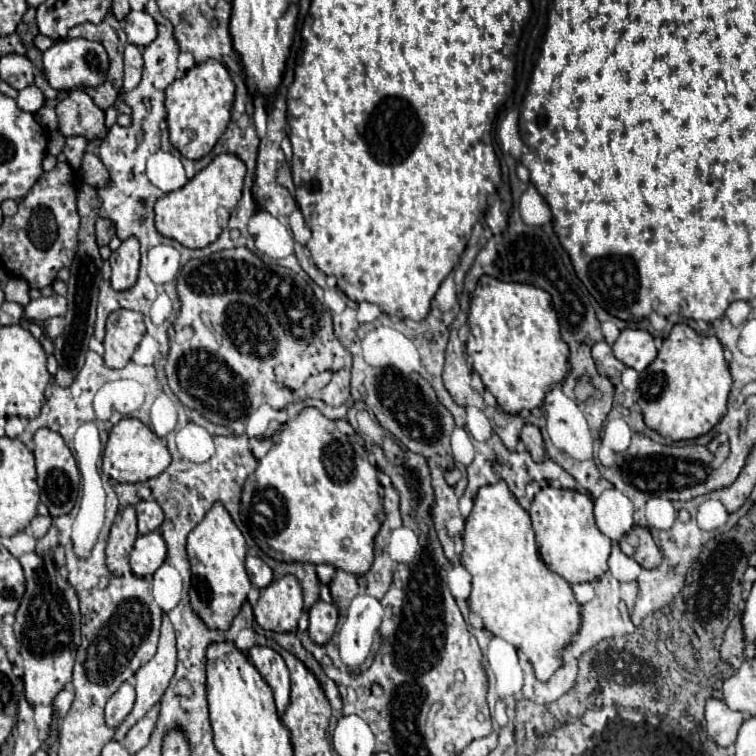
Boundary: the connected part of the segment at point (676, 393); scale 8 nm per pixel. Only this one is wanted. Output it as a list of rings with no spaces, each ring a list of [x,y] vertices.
[[[677,323],[657,359],[641,373],[641,413],[645,425],[671,441],[697,439],[709,433],[727,411],[731,375],[717,337],[701,337],[685,323]]]

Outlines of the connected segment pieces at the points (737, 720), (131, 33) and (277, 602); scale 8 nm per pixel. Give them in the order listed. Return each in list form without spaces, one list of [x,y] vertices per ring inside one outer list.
[[[709,699],[705,705],[707,733],[719,747],[731,747],[743,723],[743,713],[731,711],[721,699]]]
[[[131,11],[123,19],[123,29],[127,33],[129,43],[133,43],[137,47],[145,47],[157,37],[157,25],[155,25],[153,17],[145,11]]]
[[[291,575],[275,579],[261,591],[253,613],[255,621],[265,631],[295,633],[303,613],[303,593],[299,589],[299,581]]]

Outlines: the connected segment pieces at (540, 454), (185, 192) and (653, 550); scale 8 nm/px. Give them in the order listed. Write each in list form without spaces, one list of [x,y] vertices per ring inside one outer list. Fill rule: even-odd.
[[[529,423],[523,425],[523,429],[521,429],[521,441],[527,447],[529,455],[533,457],[533,461],[539,463],[539,461],[545,459],[545,445],[543,445],[543,437],[541,437],[539,427],[529,425]]]
[[[229,153],[215,157],[203,171],[199,171],[193,179],[189,179],[189,183],[183,189],[169,193],[155,203],[157,231],[163,237],[175,239],[189,249],[207,247],[227,227],[231,211],[241,199],[243,177],[245,165],[243,161],[239,161],[239,157],[231,157]]]
[[[633,527],[629,533],[625,533],[619,541],[623,553],[639,561],[641,567],[653,569],[663,561],[663,555],[659,553],[659,547],[653,543],[653,537],[647,527]]]

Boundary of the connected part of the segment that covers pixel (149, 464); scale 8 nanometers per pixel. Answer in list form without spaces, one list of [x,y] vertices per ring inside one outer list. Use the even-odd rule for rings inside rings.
[[[123,417],[111,431],[109,439],[103,451],[103,473],[115,479],[117,483],[141,483],[147,479],[157,477],[167,469],[171,463],[171,455],[163,443],[161,437],[155,437],[155,433],[143,425],[135,417]]]

